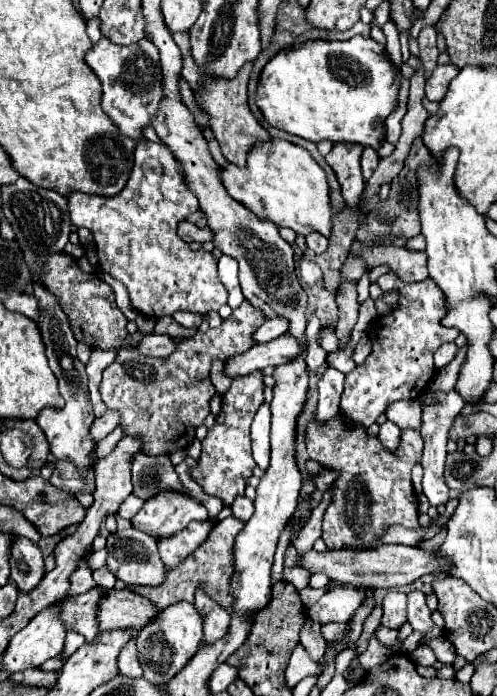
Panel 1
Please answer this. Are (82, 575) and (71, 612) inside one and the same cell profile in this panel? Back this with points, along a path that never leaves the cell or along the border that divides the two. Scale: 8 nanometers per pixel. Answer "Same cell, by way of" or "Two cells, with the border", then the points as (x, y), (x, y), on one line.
Two cells, with the border (67, 597), (70, 598), (70, 596), (72, 596), (73, 598), (76, 598), (76, 596), (84, 594), (84, 592), (88, 592), (88, 590), (97, 587)

